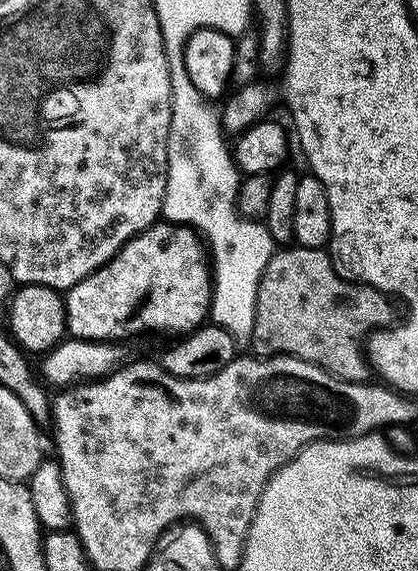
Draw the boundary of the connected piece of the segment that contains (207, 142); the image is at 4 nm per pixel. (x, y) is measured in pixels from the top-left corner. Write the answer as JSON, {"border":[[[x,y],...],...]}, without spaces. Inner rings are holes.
{"border":[[[198,101],[187,107],[176,105],[171,115],[162,217],[168,218],[171,224],[189,226],[201,235],[209,251],[213,283],[210,321],[225,328],[225,332],[235,337],[236,343],[247,344],[257,312],[259,281],[277,244],[262,221],[240,214],[237,203],[241,171],[235,165],[228,143],[227,146],[223,143],[221,118],[219,122],[206,101]],[[183,117],[187,117],[187,122]]]}

